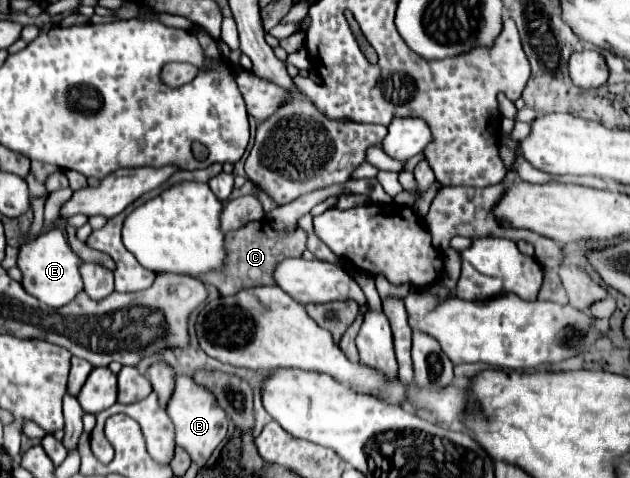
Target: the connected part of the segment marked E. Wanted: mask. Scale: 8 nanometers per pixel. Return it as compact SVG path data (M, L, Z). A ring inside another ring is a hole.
M60 229L42 233L38 239L34 239L32 243L26 243L20 247L20 255L18 255L18 267L24 275L22 279L22 287L38 297L42 303L58 309L62 305L68 305L82 289L82 275L80 275L80 265L84 261L70 249L70 245L66 243L66 235Z

